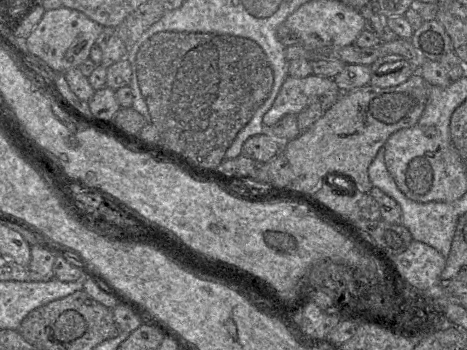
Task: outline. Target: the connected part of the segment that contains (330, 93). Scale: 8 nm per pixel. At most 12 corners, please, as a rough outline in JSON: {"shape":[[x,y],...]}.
{"shape":[[287,76],[263,116],[270,127],[312,104],[328,110],[341,94],[331,78]]}

